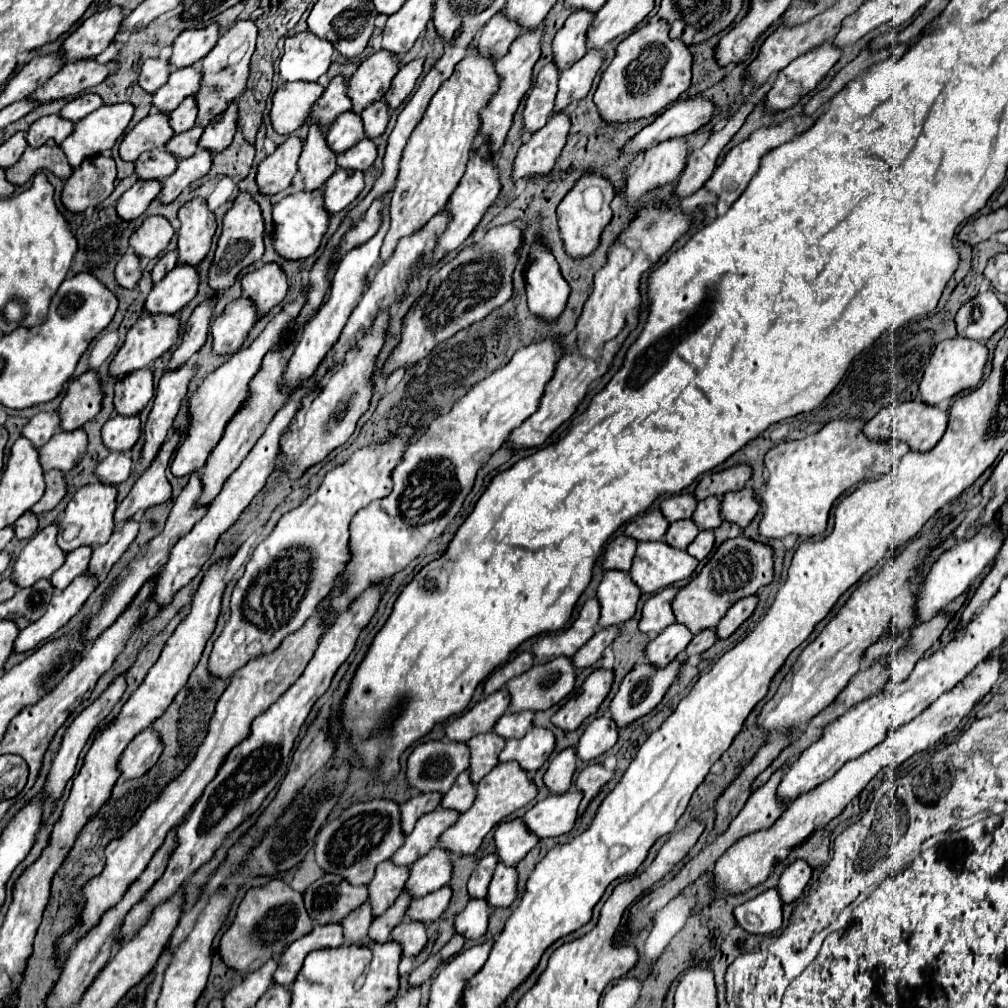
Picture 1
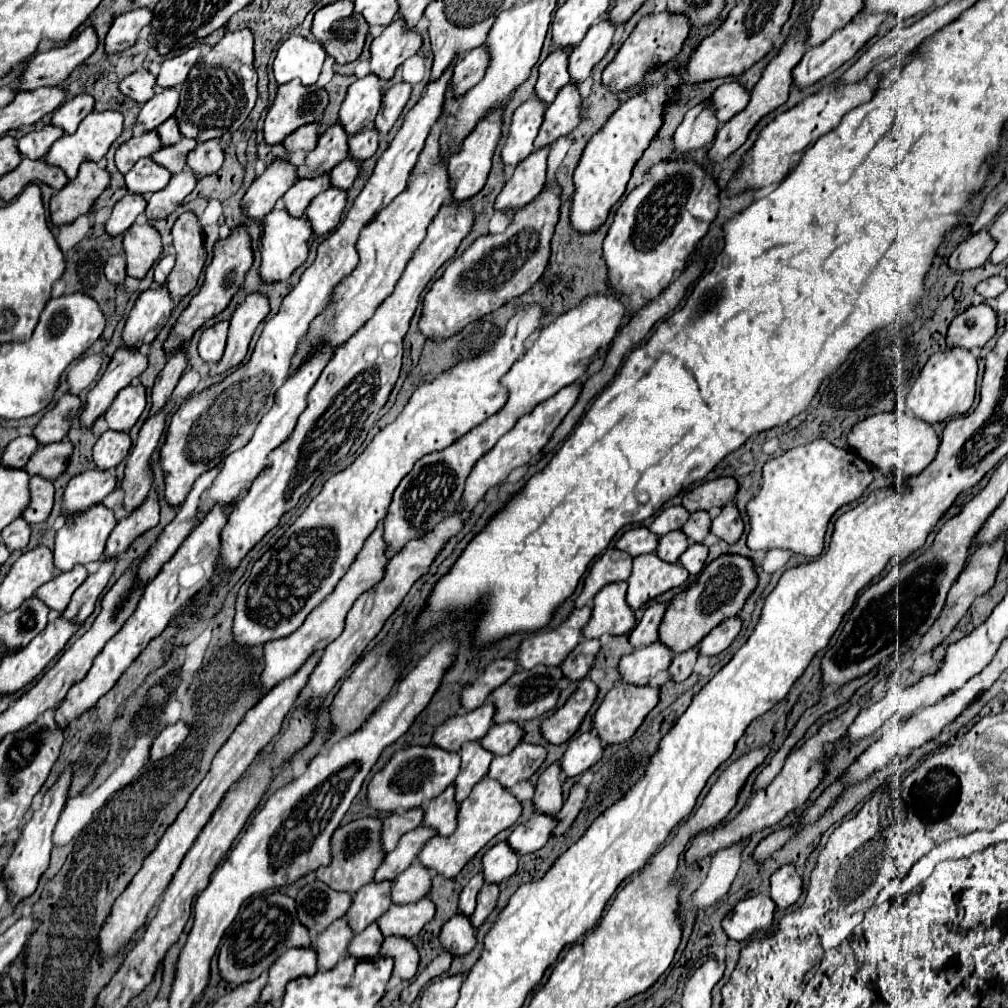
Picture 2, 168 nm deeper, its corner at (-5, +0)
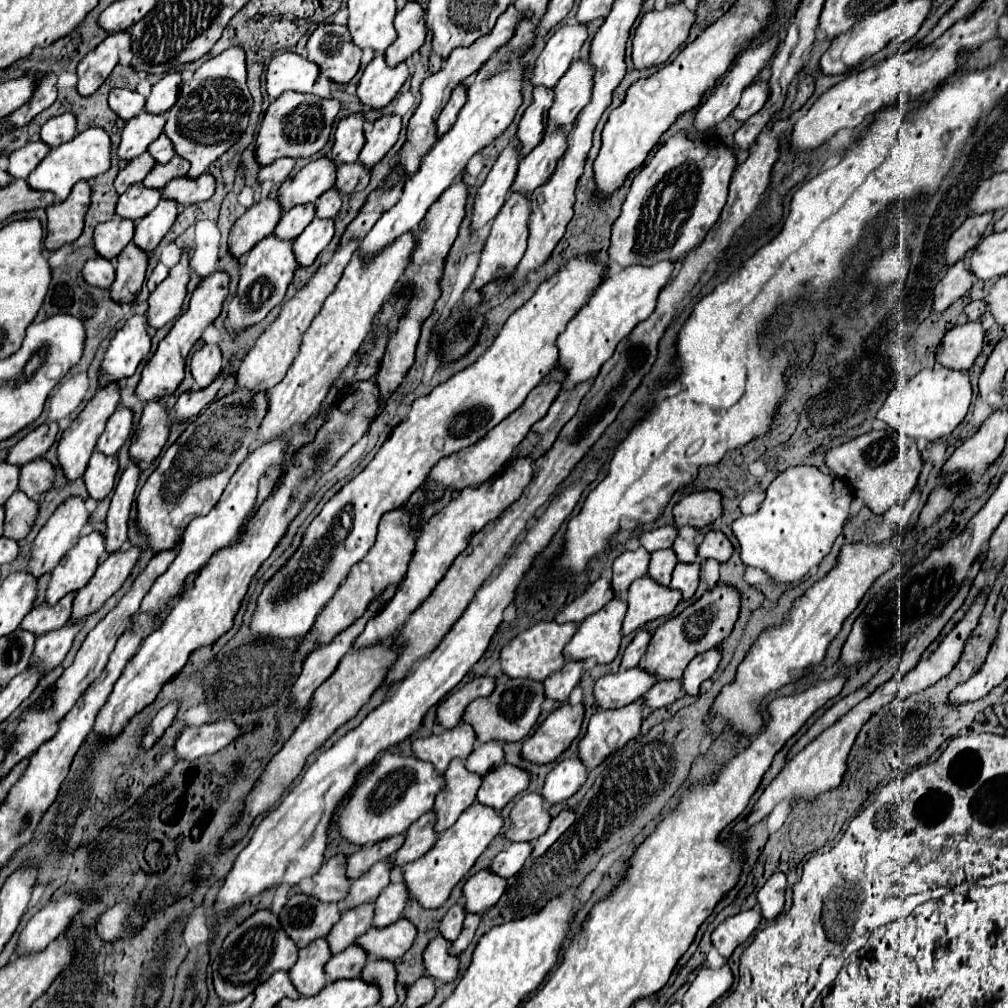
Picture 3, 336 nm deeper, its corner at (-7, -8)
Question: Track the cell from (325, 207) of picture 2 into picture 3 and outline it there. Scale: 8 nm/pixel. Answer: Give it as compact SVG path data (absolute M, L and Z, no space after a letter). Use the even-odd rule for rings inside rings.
M313 220L293 242L293 254L299 266L311 266L319 252L333 238L333 220Z

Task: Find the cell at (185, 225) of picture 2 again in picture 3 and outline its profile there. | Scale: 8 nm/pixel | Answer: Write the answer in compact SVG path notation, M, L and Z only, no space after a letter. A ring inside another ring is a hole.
M187 254L181 256L181 262L169 270L169 276L155 288L155 292L149 296L149 308L147 308L147 324L153 330L159 330L169 320L179 316L181 304L187 294L187 282L189 282L189 258Z

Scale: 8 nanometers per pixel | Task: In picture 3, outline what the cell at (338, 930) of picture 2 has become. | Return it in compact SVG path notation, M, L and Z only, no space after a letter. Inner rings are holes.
M313 940L299 950L299 960L289 970L289 980L301 996L315 996L327 984L323 964L327 964L329 958L331 952L325 940Z

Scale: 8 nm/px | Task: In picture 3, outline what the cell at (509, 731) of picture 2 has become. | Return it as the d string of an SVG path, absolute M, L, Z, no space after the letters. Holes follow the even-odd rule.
M499 742L479 744L465 760L465 768L479 776L485 776L493 768L499 768L501 764L503 764L503 746Z

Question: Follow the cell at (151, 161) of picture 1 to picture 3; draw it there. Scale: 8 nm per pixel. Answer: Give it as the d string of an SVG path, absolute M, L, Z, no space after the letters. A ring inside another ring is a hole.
M133 184L127 192L119 196L115 214L123 220L139 220L147 216L159 204L159 190L143 188L143 184Z

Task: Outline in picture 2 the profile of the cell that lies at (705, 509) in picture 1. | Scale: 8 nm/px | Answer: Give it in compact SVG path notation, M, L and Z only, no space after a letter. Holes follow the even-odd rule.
M705 510L693 512L693 514L689 516L685 528L683 528L683 532L687 534L687 538L689 538L691 544L693 544L693 542L703 542L703 540L707 538L709 530L711 530L711 516L709 516L709 512L705 512Z

